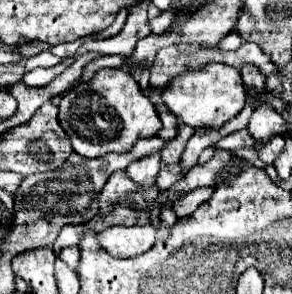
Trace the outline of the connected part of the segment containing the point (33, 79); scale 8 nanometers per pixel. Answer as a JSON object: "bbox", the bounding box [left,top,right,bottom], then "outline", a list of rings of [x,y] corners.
{"bbox":[22,60,72,86],"outline":[[[64,60],[62,64],[54,66],[54,68],[36,68],[28,74],[24,74],[22,82],[26,82],[26,86],[46,86],[46,82],[50,82],[54,76],[62,74],[62,70],[66,70],[66,66],[70,66],[72,60]]]}

